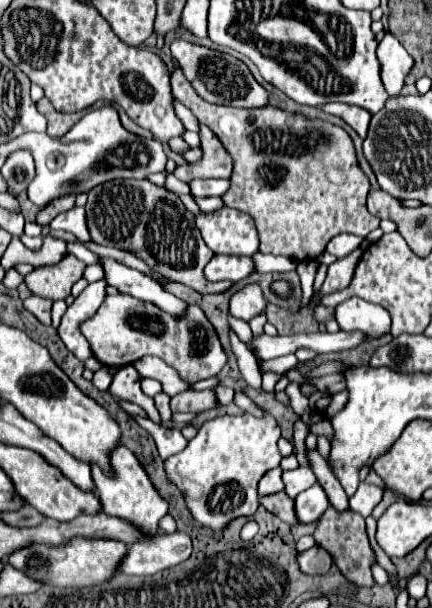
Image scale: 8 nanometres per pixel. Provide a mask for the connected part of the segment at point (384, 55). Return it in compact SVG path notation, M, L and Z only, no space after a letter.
M386 32L384 40L378 44L376 54L380 60L380 74L382 74L384 88L388 96L396 96L402 90L404 78L412 68L412 56L390 32Z

